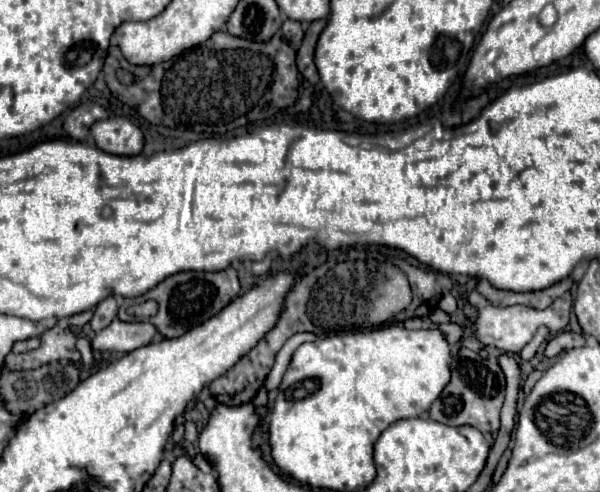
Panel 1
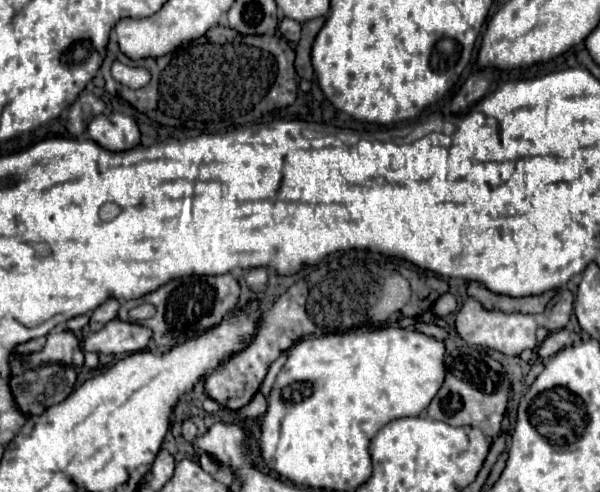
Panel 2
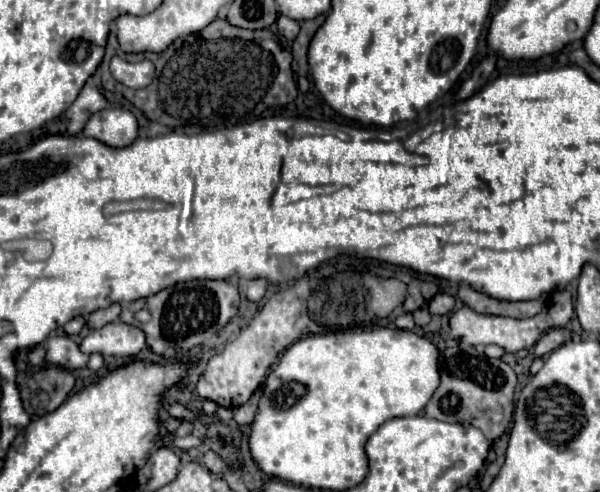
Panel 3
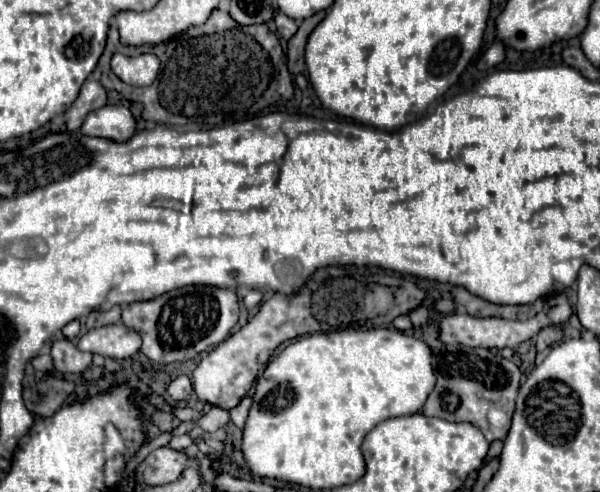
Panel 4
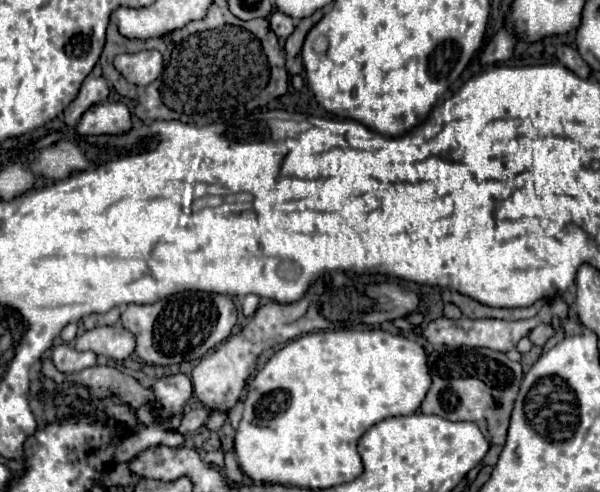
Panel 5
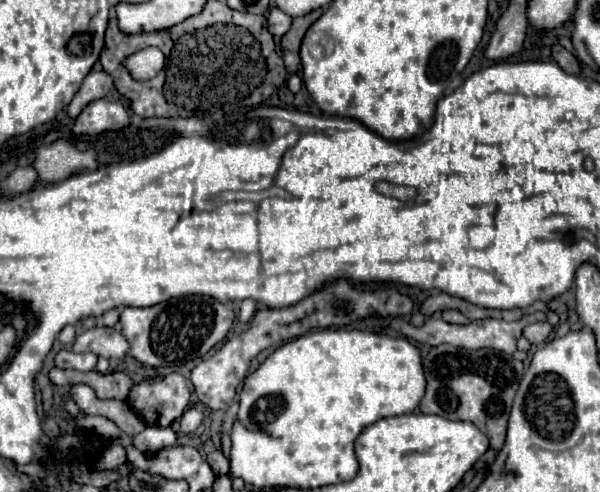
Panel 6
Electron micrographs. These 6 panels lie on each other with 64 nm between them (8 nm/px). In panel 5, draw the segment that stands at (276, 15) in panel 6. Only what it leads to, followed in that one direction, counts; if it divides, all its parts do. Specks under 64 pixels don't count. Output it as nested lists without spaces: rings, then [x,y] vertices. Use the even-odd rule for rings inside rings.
[[[272,12],[270,16],[270,28],[272,32],[276,32],[278,38],[288,38],[294,30],[294,20],[290,16],[286,16],[284,12]]]

